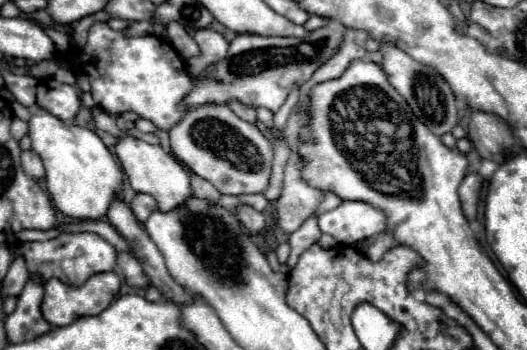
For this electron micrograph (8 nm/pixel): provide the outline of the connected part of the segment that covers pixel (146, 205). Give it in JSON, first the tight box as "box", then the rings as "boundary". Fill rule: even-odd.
{"box":[130,194,156,222],"boundary":[[[136,194],[130,208],[132,208],[134,216],[138,218],[138,222],[146,222],[150,212],[156,210],[156,200],[152,196],[148,196],[148,194]]]}

